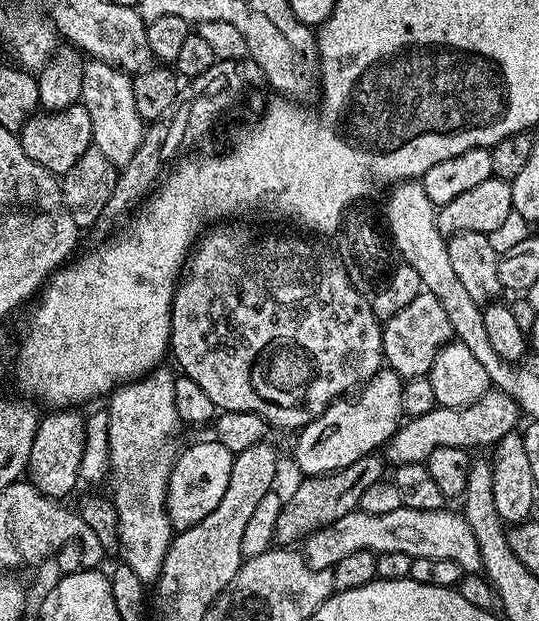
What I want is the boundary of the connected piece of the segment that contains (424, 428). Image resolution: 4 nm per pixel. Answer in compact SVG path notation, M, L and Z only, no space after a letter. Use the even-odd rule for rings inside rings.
M488 390L477 398L469 406L460 408L436 407L429 410L429 414L410 417L406 422L400 423L398 430L392 434L385 445L385 460L388 465L422 464L426 462L430 454L438 447L453 446L466 450L473 448L486 449L493 446L508 432L516 431L519 418L521 419L520 407L513 397L498 390Z

